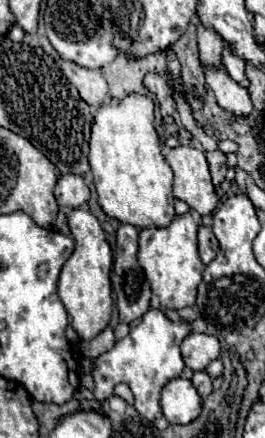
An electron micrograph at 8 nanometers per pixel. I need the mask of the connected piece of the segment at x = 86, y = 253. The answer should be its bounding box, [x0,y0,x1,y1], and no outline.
[59,206,113,340]

